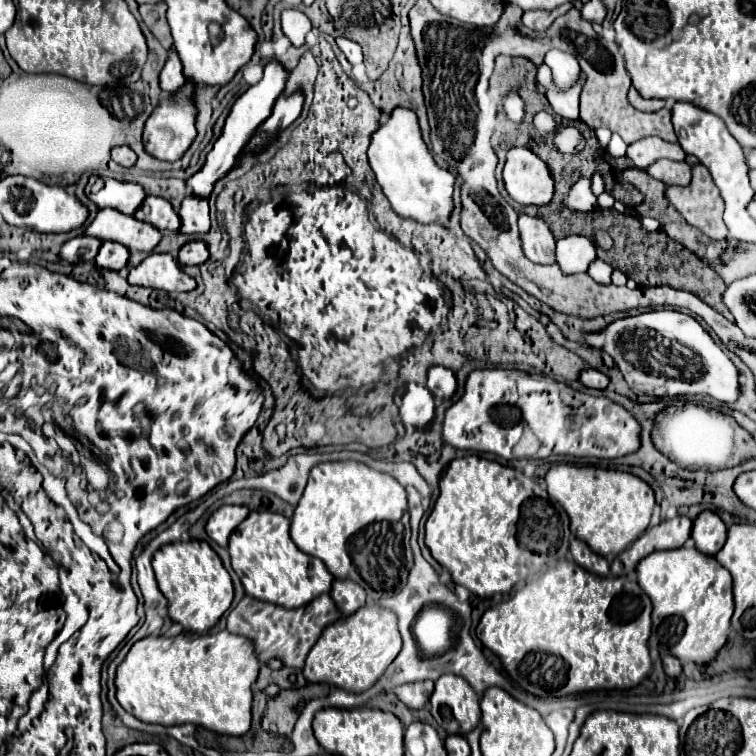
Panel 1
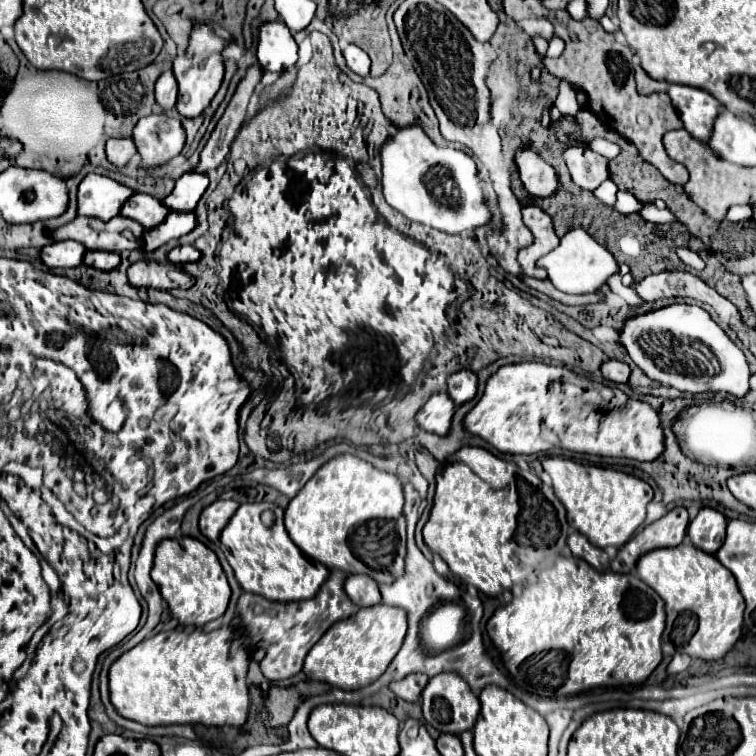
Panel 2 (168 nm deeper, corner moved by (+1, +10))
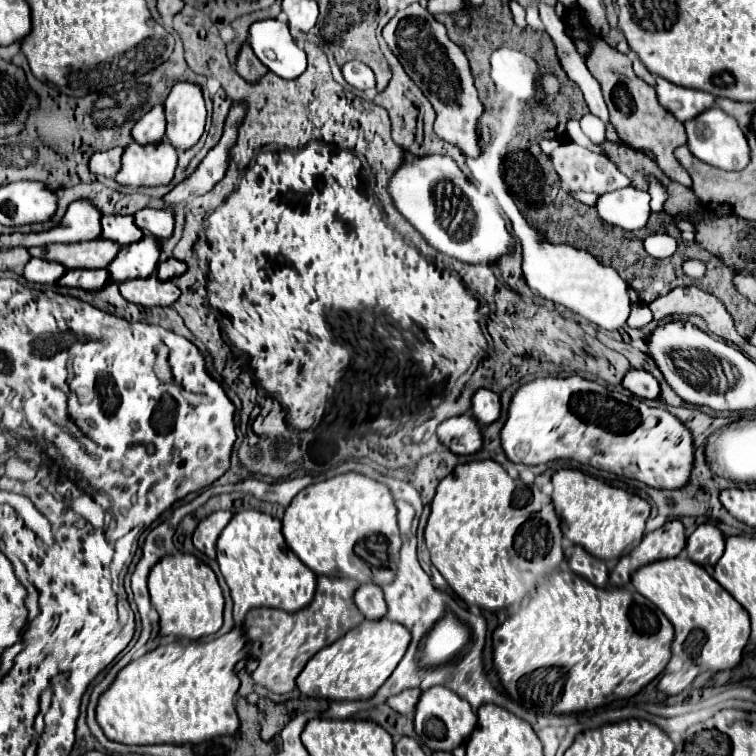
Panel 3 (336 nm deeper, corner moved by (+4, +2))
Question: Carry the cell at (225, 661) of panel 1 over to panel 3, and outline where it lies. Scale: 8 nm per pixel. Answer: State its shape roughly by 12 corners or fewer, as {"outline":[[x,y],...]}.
{"outline":[[244,632],[124,666],[96,720],[122,744],[240,726]]}

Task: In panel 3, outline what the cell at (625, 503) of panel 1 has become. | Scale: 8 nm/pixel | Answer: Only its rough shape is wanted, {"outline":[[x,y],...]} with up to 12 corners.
{"outline":[[580,470],[552,476],[568,540],[600,560],[644,536],[650,504]]}

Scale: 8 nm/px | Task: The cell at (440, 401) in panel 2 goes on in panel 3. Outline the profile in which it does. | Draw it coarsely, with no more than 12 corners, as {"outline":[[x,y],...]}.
{"outline":[[470,414],[442,420],[440,444],[454,454],[482,446],[480,426]]}

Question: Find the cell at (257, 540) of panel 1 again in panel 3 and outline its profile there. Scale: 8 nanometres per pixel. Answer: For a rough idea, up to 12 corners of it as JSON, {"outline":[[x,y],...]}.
{"outline":[[232,516],[218,564],[234,627],[256,607],[296,612],[316,574],[286,546],[278,518]]}

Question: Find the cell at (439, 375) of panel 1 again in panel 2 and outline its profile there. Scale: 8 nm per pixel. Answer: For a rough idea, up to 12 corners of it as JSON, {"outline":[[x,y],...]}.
{"outline":[[471,370],[451,374],[447,392],[457,406],[475,400],[479,378]]}

